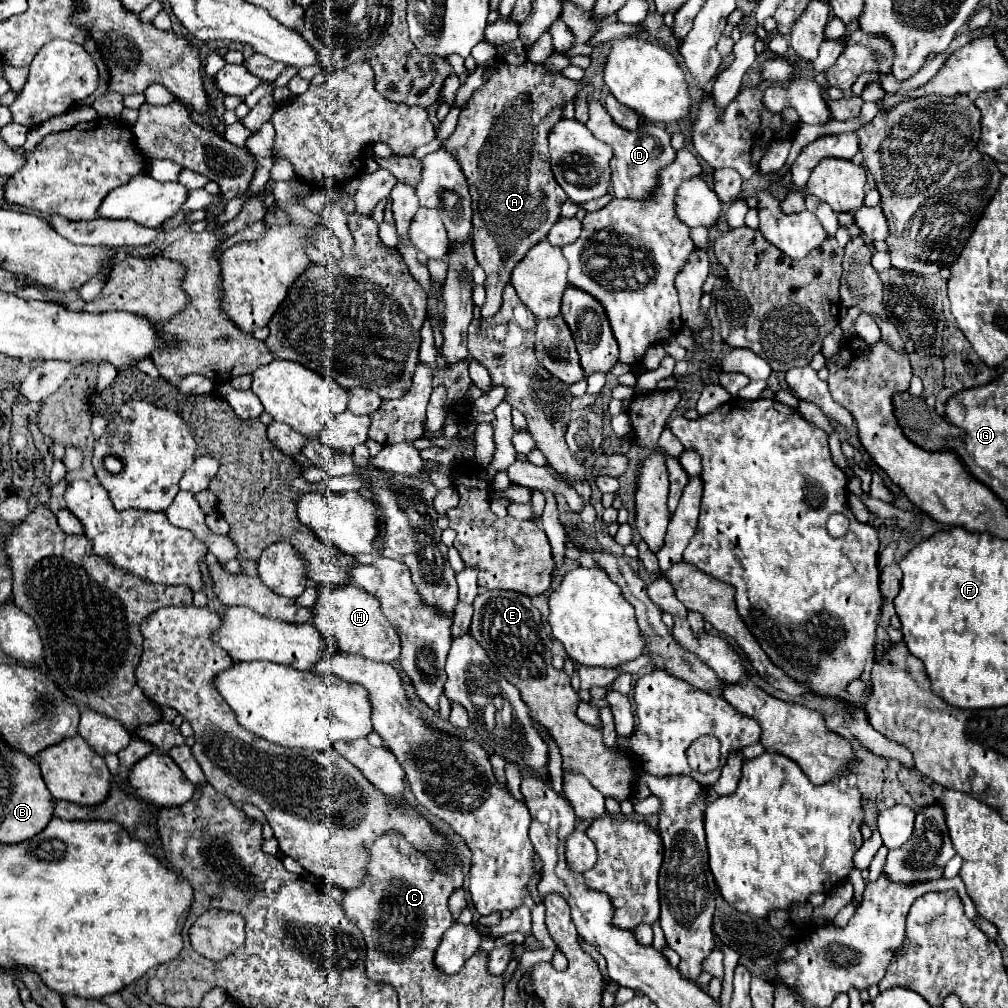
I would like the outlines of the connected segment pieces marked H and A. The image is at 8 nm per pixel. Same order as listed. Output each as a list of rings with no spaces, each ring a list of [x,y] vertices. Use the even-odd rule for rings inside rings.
[[[352,582],[344,586],[320,588],[320,598],[314,604],[312,624],[322,632],[322,636],[330,644],[336,642],[342,652],[358,654],[358,656],[364,656],[376,662],[388,662],[388,664],[394,664],[400,658],[400,638],[384,618],[380,610],[380,602]]]
[[[498,60],[490,78],[462,108],[454,134],[444,142],[444,146],[458,158],[472,194],[474,252],[478,264],[486,272],[486,302],[482,306],[482,316],[494,316],[500,310],[502,292],[510,282],[514,266],[534,244],[548,236],[550,228],[560,218],[560,206],[566,200],[566,194],[562,192],[560,184],[556,184],[550,170],[548,130],[552,130],[552,124],[564,118],[564,106],[574,100],[582,88],[584,86],[580,80],[570,80],[562,72],[550,74],[544,64],[510,64],[506,60]]]

